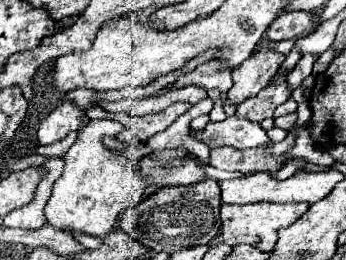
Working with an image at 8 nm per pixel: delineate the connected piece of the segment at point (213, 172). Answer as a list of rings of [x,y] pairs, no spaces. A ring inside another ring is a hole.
[[[209,165],[208,167],[205,167],[205,171],[209,178],[212,178],[216,181],[235,179],[237,177],[239,178],[239,177],[243,177],[243,176],[250,176],[250,175],[261,172],[261,171],[254,170],[247,174],[243,174],[240,172],[229,172],[229,171],[220,170],[220,169],[214,168],[211,165]]]

